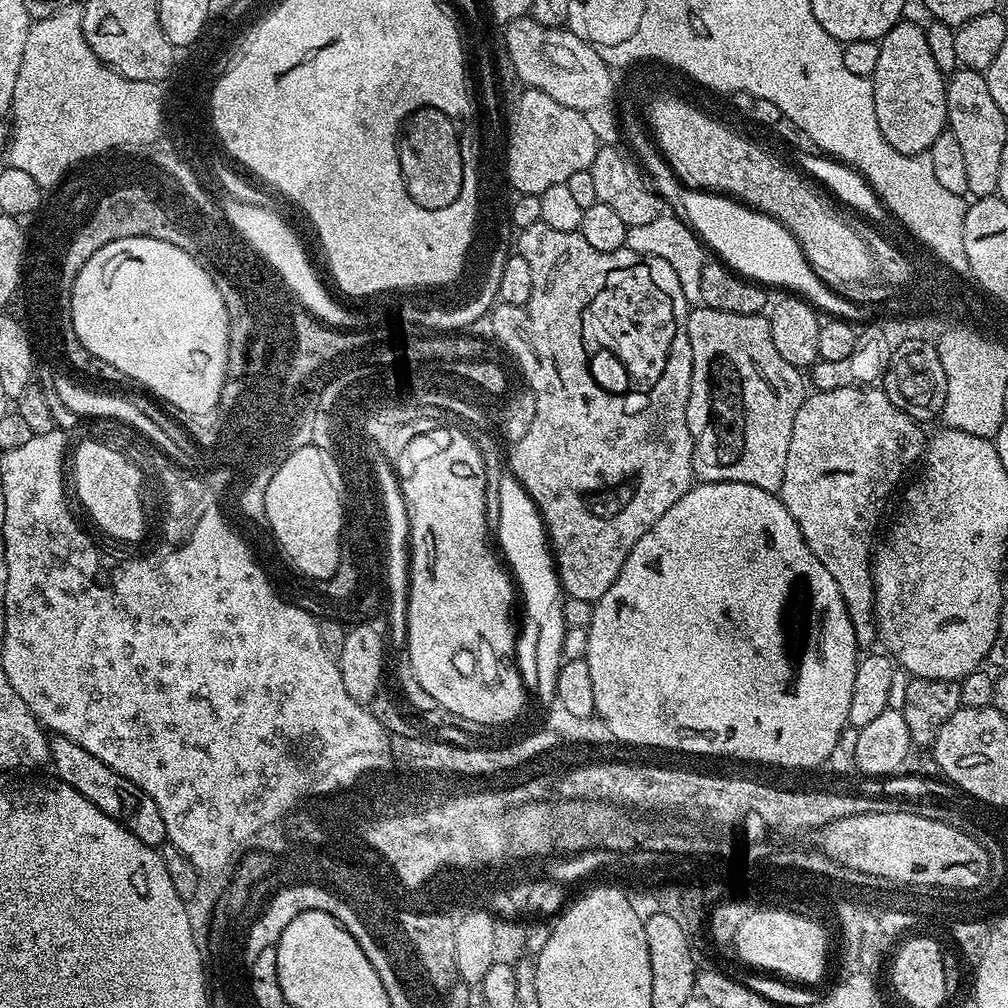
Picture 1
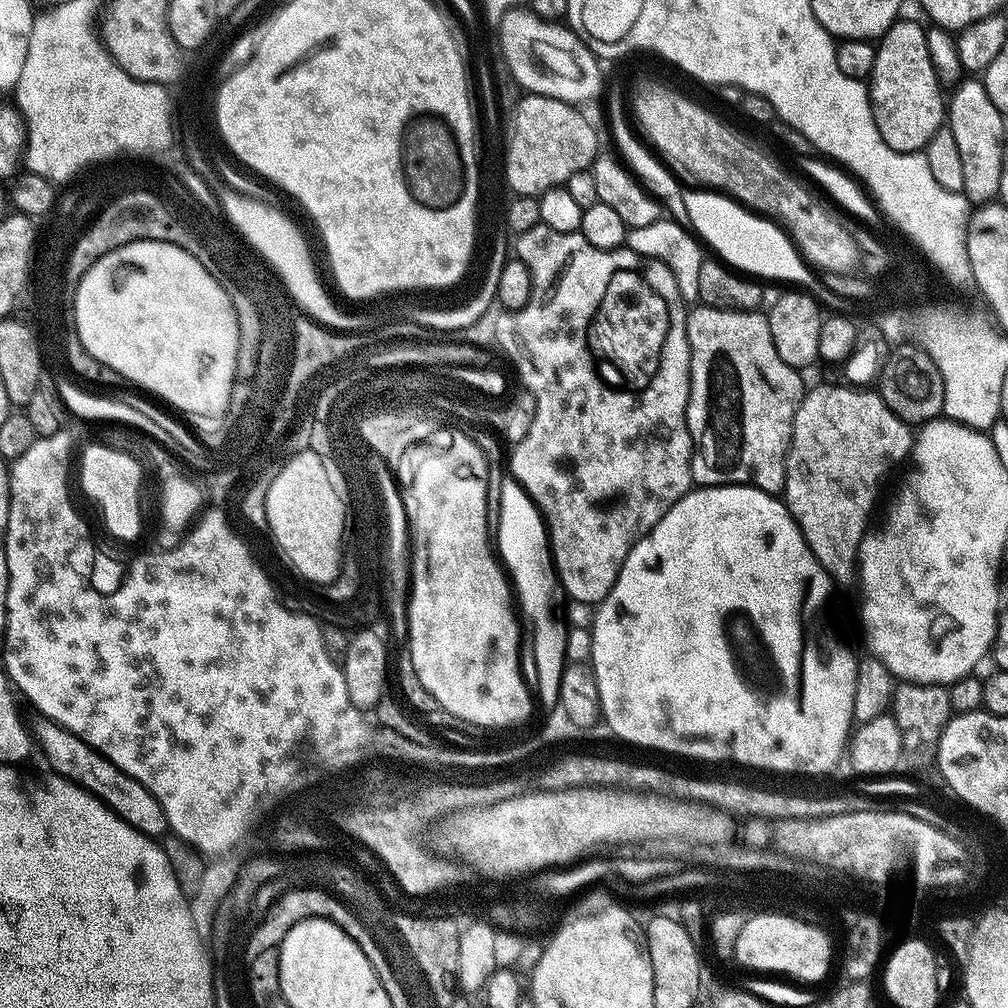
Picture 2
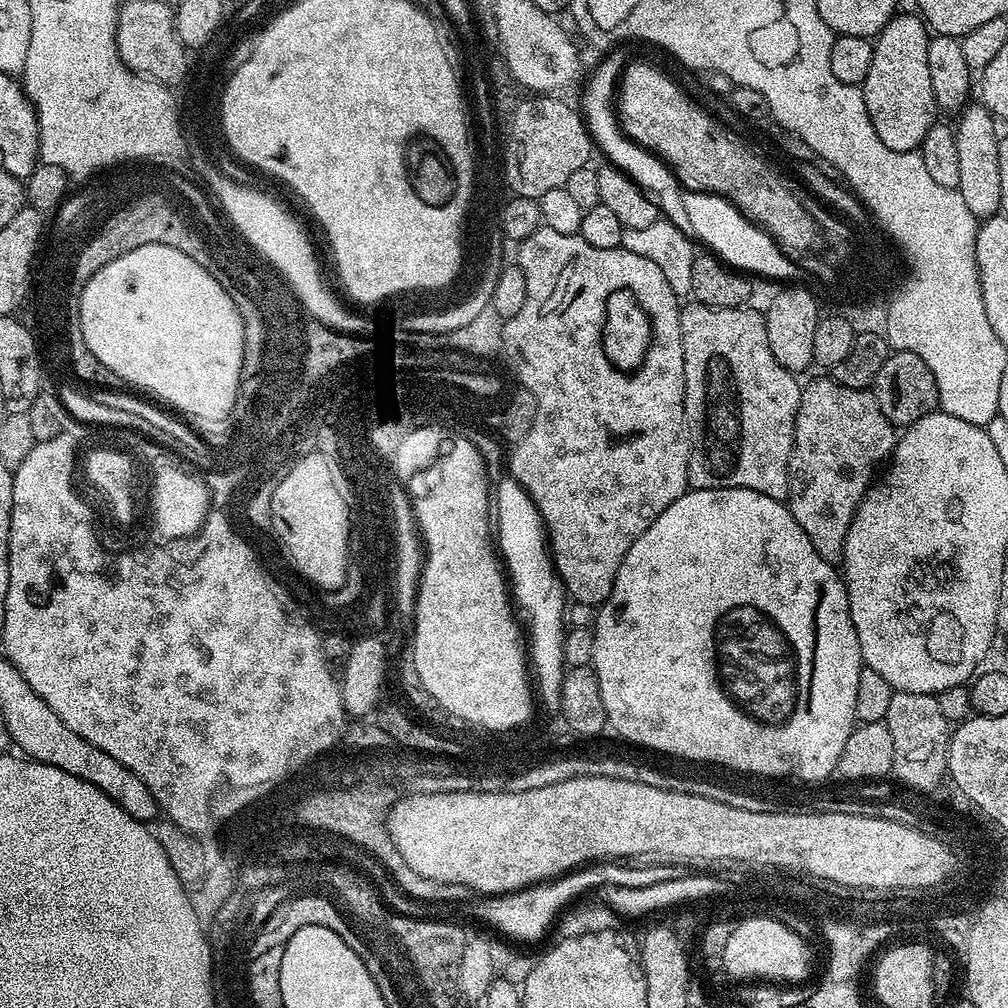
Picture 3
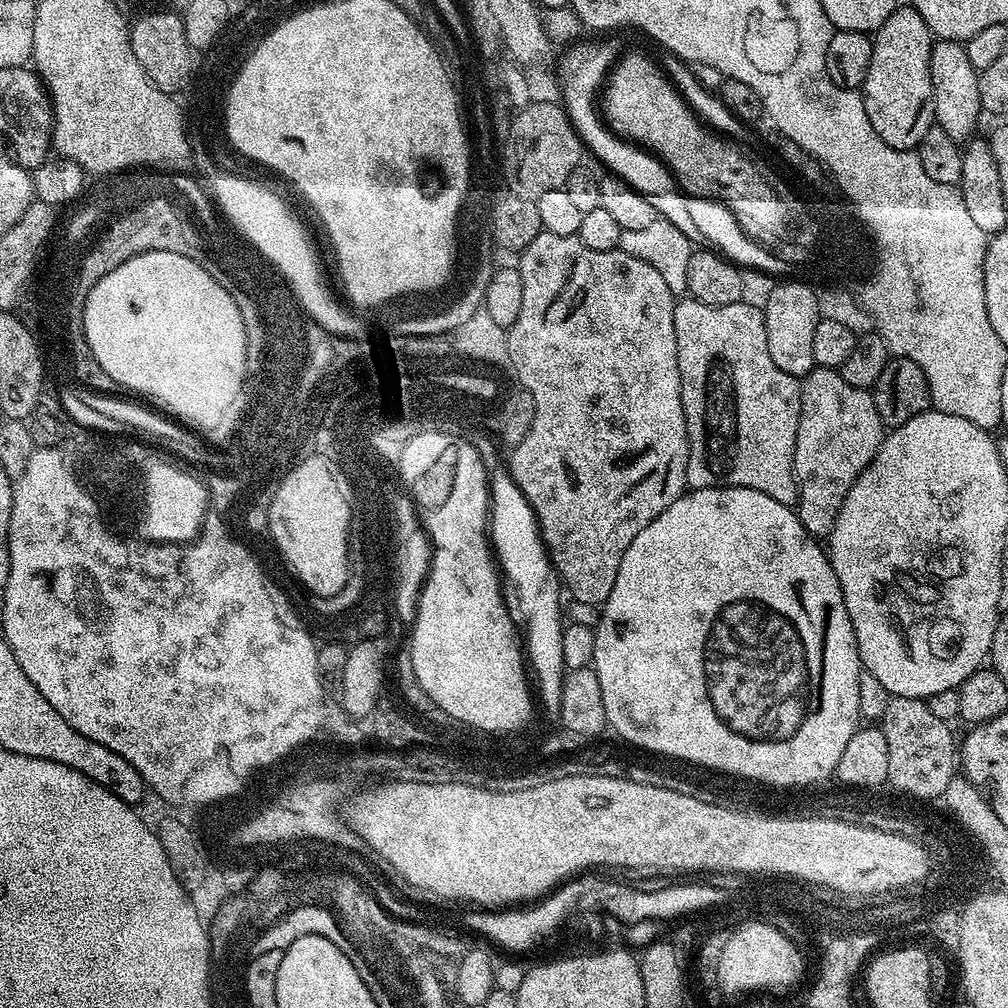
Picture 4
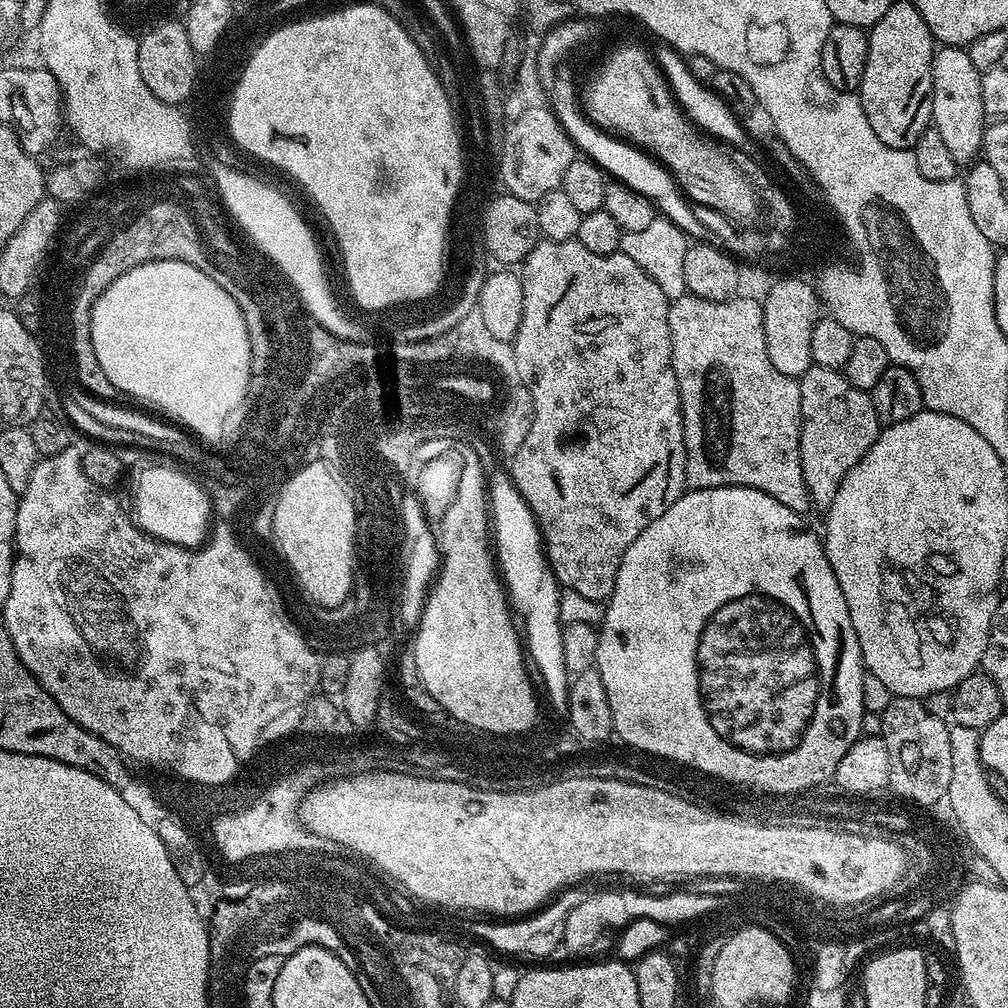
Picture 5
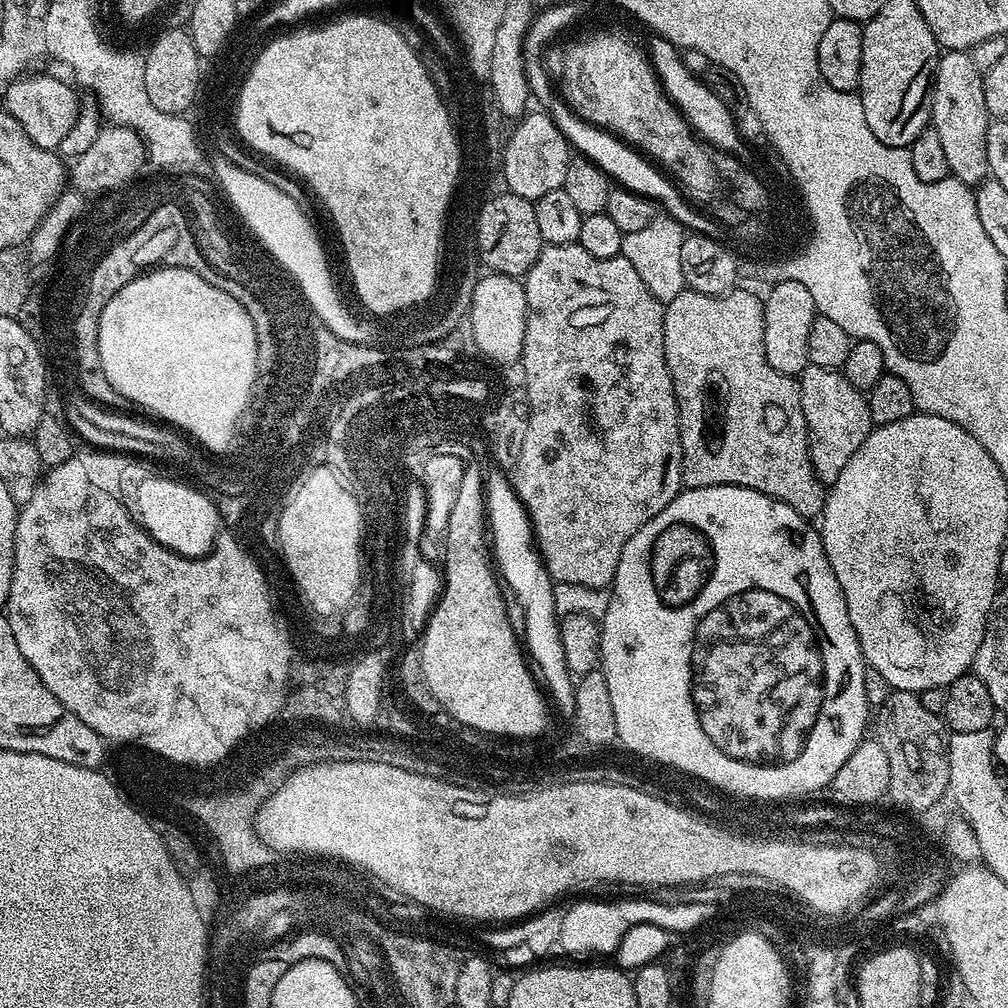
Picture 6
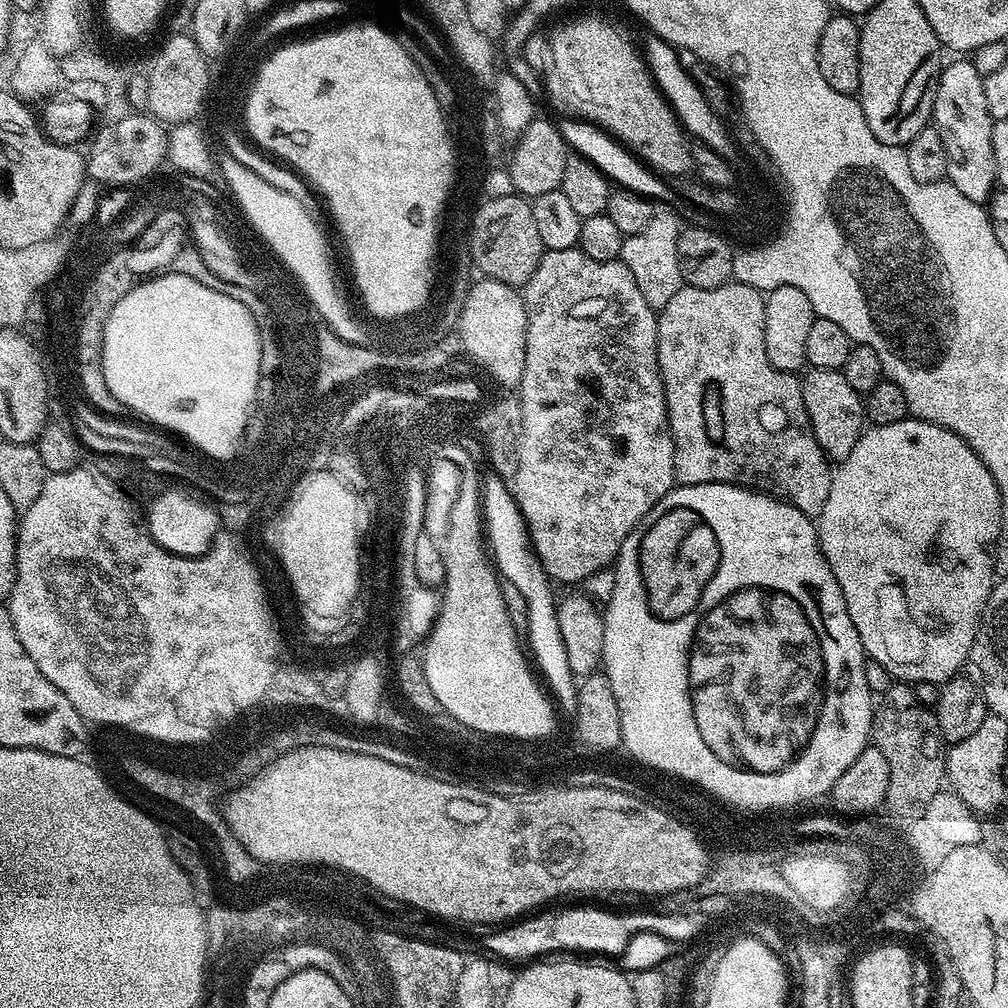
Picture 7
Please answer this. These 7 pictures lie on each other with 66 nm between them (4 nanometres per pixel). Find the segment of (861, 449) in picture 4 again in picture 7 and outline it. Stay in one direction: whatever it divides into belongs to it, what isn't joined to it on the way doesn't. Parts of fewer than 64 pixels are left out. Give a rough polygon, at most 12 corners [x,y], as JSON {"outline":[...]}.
{"outline":[[839,368],[800,385],[814,438],[844,460],[866,427],[861,393]]}

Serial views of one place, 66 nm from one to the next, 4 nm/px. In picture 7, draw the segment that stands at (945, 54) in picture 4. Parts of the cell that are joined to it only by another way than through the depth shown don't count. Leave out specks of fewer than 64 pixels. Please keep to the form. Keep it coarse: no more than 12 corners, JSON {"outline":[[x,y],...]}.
{"outline":[[941,67],[931,123],[948,183],[975,204],[998,184],[984,77]]}

